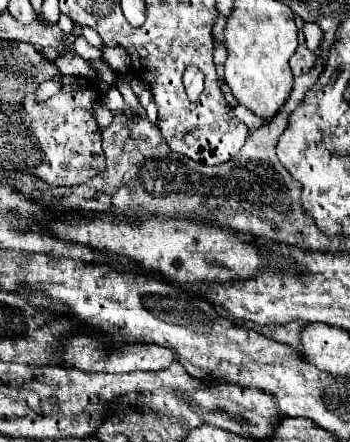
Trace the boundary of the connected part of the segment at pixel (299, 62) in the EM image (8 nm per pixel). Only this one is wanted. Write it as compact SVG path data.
M299 46L297 52L293 54L293 58L289 60L291 70L293 70L293 76L303 76L303 74L307 74L309 70L313 70L315 60L317 60L315 54L313 54L307 46Z

